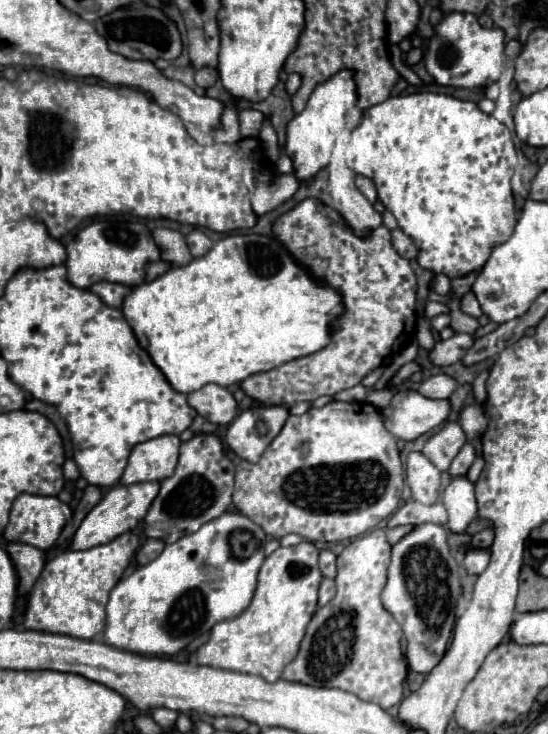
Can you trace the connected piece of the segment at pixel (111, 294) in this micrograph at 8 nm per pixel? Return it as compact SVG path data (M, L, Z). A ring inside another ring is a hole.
M97 282L89 288L91 292L95 292L97 296L101 296L101 300L113 308L121 308L123 304L123 298L131 292L129 286L123 286L123 284L113 284L113 282ZM117 294L119 294L119 304L117 304Z

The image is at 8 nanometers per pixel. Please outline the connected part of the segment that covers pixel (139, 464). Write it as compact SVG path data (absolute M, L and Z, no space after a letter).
M173 434L135 444L121 476L121 484L161 482L165 476L171 476L177 466L179 446L181 440Z

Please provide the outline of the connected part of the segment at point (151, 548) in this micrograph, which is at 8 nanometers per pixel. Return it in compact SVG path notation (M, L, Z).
M153 538L145 540L145 544L143 544L143 546L139 548L139 552L137 552L137 564L139 564L139 566L149 564L151 560L155 560L155 558L163 552L163 548L165 548L165 544L163 544L161 540L153 540Z

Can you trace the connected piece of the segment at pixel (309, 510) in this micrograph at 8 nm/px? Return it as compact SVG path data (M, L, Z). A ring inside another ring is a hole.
M333 400L323 408L289 416L257 464L247 460L239 462L235 470L233 504L243 516L251 518L277 540L285 534L299 534L311 542L343 542L365 534L391 516L401 500L401 490L403 466L399 450L395 438L383 426L381 412L371 404Z

